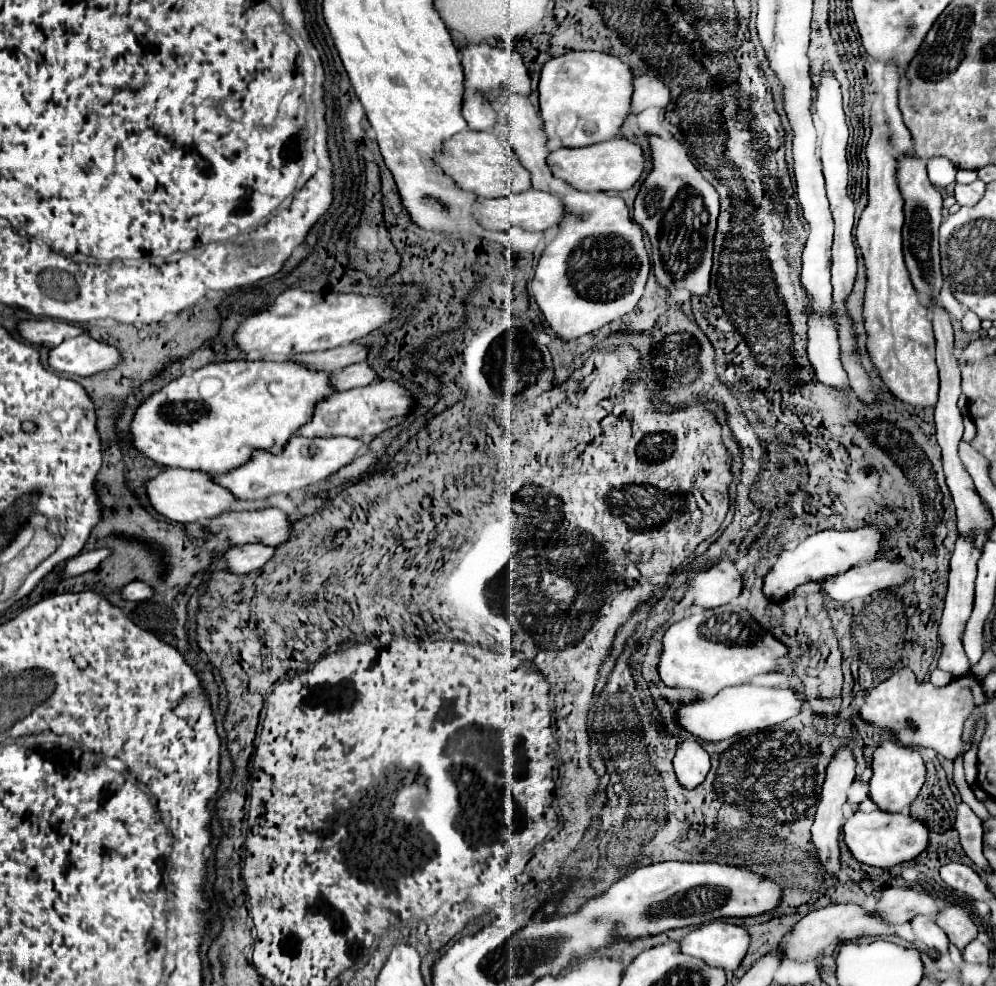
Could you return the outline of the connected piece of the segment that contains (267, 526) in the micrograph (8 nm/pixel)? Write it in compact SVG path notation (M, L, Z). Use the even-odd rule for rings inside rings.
M266 508L262 512L228 511L214 518L208 526L210 532L228 530L228 538L232 544L248 544L262 542L270 546L278 546L292 538L294 522L280 508Z

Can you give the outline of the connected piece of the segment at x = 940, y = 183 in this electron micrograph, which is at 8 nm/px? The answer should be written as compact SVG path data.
M930 158L926 170L930 182L938 188L944 188L956 180L956 168L948 158Z

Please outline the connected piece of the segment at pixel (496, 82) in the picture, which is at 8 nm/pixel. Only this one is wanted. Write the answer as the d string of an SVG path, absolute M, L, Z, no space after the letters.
M472 44L462 50L462 66L464 66L468 90L494 92L494 94L512 92L512 94L518 94L524 98L528 98L532 94L528 68L524 66L524 60L516 50L508 50L508 48L500 48L500 46L494 48L488 44Z

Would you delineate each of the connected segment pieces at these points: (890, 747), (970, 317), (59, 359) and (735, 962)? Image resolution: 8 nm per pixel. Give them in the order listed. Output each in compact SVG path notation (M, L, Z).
M886 740L874 750L872 770L874 776L870 778L870 798L878 804L880 810L886 812L906 812L926 780L926 768L918 750L902 746L896 740Z
M966 312L966 316L964 316L964 320L962 320L962 328L964 328L964 332L978 332L980 330L980 318L974 314L974 312Z
M88 334L68 338L48 354L48 364L56 372L74 376L94 376L116 368L122 362L118 348L98 342Z
M720 920L700 924L682 940L682 952L702 958L712 966L736 970L750 946L750 934L742 926Z

